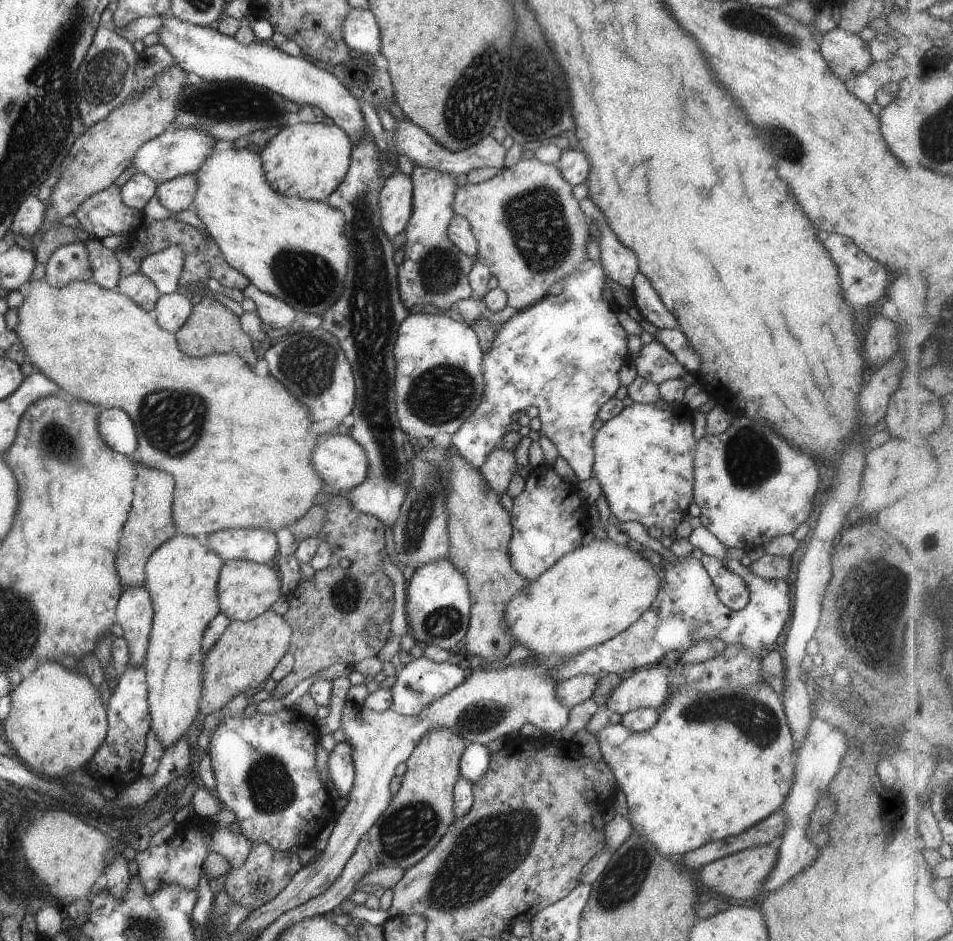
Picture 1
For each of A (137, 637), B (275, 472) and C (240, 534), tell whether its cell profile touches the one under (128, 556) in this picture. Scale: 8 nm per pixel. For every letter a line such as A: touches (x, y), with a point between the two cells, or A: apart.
A: touches (132, 586)
B: touches (171, 492)
C: apart

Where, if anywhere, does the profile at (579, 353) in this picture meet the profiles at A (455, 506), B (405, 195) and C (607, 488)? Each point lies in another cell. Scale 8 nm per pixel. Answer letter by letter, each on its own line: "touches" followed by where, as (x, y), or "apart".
A: touches (464, 459)
B: apart
C: touches (593, 453)

